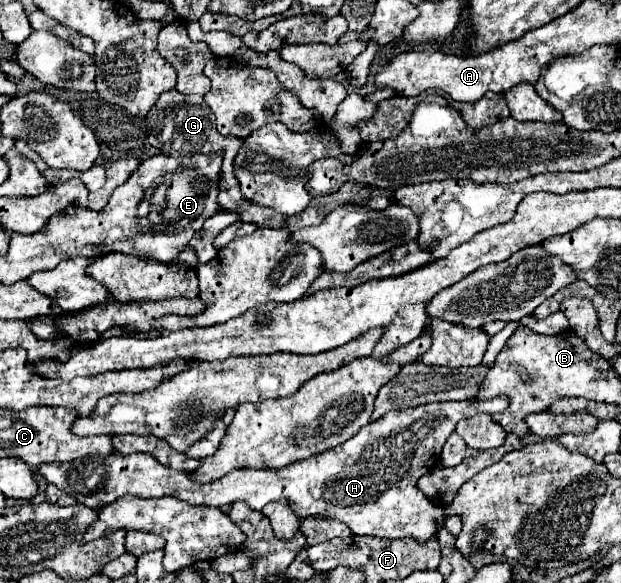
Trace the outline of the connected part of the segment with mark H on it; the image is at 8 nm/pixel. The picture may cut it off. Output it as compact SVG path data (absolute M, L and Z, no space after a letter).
M498 396L492 400L462 400L462 402L432 402L416 408L408 408L402 412L388 412L384 418L370 422L368 426L362 426L360 432L356 432L352 438L342 442L336 448L330 448L326 452L314 454L310 458L304 458L300 462L292 462L284 468L238 468L228 472L226 476L212 480L212 482L198 482L190 476L190 472L182 470L172 470L170 466L160 464L150 452L136 452L130 456L122 456L118 452L110 456L84 456L72 462L52 462L52 464L42 464L38 468L38 474L46 478L48 484L54 484L68 496L74 496L80 504L88 508L100 508L106 506L114 500L118 500L124 494L140 496L140 498L156 498L156 496L174 496L178 500L184 500L188 504L200 504L200 506L214 506L214 508L224 508L232 506L234 502L246 502L252 510L262 510L266 504L276 502L276 500L288 500L288 506L292 506L292 512L304 520L308 516L324 516L330 520L344 522L350 526L354 534L368 534L376 538L414 538L416 542L424 544L430 538L436 536L440 530L440 522L444 518L444 510L438 508L436 504L428 502L424 494L416 488L416 480L426 474L428 470L434 470L442 446L446 438L454 432L456 424L462 418L470 418L476 414L496 414L504 412L508 406L508 396Z

